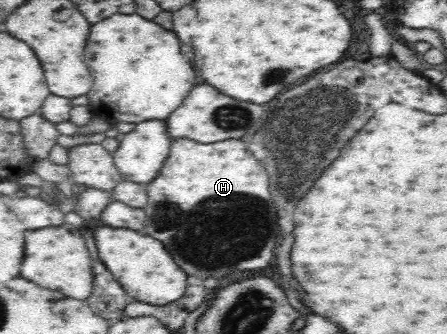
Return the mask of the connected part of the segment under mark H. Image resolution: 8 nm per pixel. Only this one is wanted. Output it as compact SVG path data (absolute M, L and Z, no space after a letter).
M179 139L171 141L170 150L164 166L161 168L159 175L151 183L146 185L146 194L148 203L143 209L145 212L145 221L143 233L154 237L157 241L163 243L163 247L169 251L169 255L173 255L173 261L177 263L177 267L189 277L197 277L197 279L207 279L207 277L227 277L235 271L251 271L251 269L265 269L271 259L275 257L275 249L279 247L279 237L281 237L281 229L279 229L279 215L273 203L273 197L269 193L269 175L265 173L265 169L259 165L259 161L245 149L245 143L241 141L221 141L221 143L195 143L189 139Z

